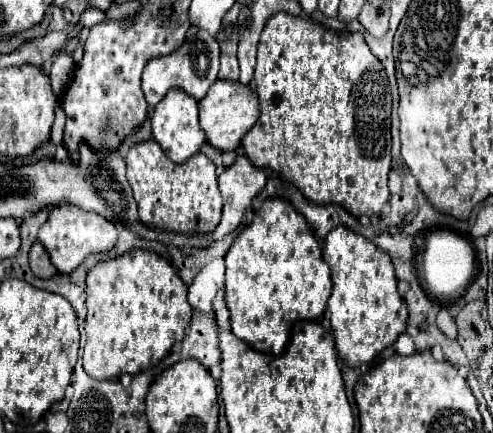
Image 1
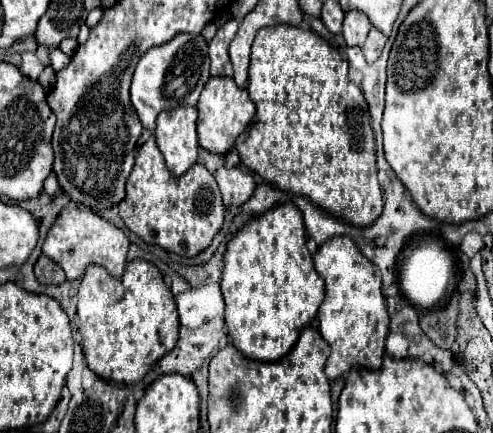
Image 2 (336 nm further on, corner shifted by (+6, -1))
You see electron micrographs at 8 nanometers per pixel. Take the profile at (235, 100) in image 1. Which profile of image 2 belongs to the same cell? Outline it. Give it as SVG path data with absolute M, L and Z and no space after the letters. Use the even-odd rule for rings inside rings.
M217 76L211 78L201 96L199 96L199 120L197 120L197 132L199 132L199 144L201 148L213 152L213 154L227 154L237 136L247 128L251 118L255 116L255 104L251 102L249 94L245 88L239 88L231 78L227 76Z

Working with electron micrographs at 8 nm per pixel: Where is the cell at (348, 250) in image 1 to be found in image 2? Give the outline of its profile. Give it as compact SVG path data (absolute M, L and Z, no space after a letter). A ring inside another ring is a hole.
M349 236L327 240L313 256L315 270L325 280L325 300L319 306L319 332L331 346L331 356L325 366L329 380L335 380L355 366L379 370L389 334L389 314L381 294L381 274L377 266L361 256Z

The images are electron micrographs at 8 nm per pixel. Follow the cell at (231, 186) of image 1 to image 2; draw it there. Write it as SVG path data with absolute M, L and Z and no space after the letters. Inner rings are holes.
M221 166L215 172L219 190L223 194L225 206L241 206L245 204L255 190L255 178L251 172L235 166L235 168L225 168Z

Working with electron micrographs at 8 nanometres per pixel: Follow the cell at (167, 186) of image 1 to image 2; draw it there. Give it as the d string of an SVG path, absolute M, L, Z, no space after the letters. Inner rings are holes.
M149 138L135 156L135 166L127 178L127 194L119 204L125 226L147 244L157 244L179 256L197 256L219 234L225 220L225 204L215 176L201 164L193 164L181 178L173 176L155 144Z

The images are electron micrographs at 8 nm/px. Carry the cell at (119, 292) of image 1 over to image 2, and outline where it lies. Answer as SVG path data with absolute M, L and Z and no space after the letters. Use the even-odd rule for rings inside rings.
M145 260L129 262L119 280L101 266L89 266L79 286L77 318L87 366L97 376L119 384L137 384L179 340L173 294L165 286L161 272Z

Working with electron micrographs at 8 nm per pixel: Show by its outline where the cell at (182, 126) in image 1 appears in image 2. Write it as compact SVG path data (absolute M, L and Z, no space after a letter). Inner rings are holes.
M193 106L173 108L169 112L161 112L157 118L155 138L157 146L165 158L167 168L175 176L183 176L197 160L197 110Z

